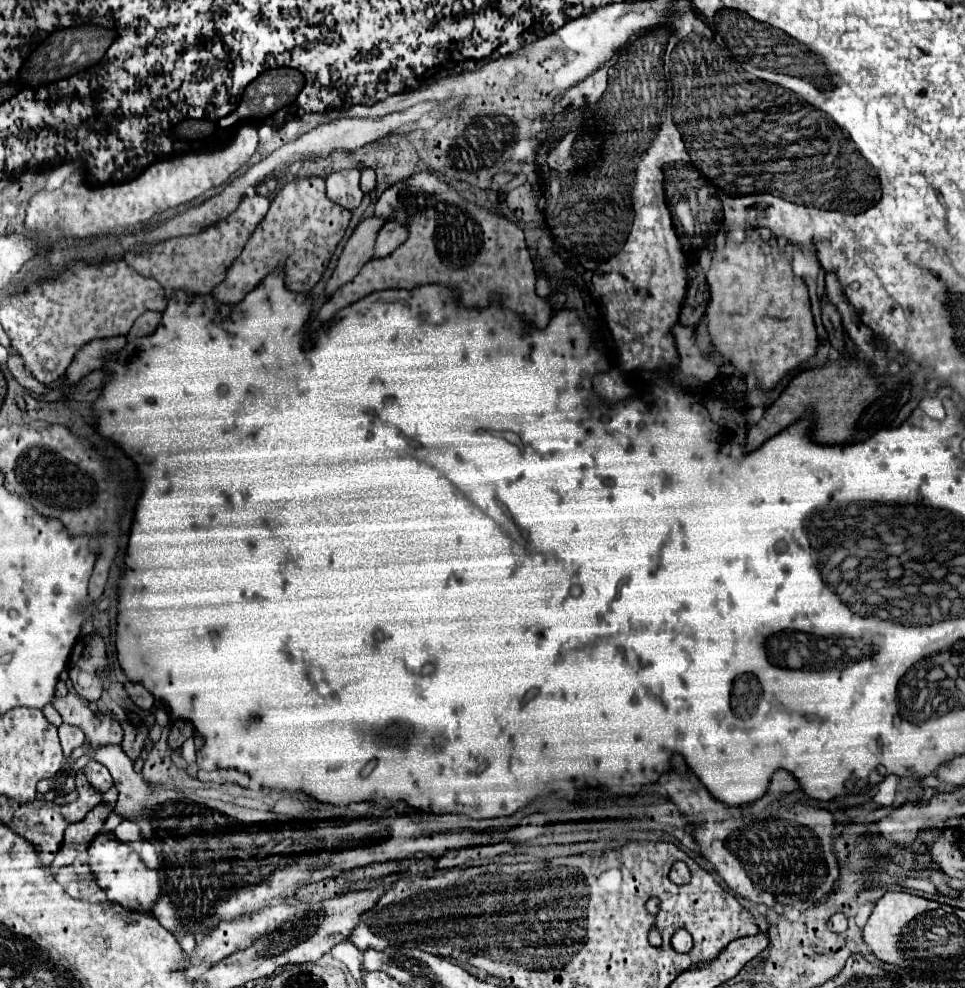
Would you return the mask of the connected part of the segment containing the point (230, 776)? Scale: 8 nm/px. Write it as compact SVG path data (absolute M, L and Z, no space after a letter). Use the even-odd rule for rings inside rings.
M216 771L216 783L234 783L234 785L240 785L240 787L248 787L250 779L248 775L244 773L238 773L238 771Z

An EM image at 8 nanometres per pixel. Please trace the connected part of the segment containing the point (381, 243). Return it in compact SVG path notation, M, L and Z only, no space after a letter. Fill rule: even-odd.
M390 221L388 225L384 225L384 231L378 233L374 257L390 255L406 239L408 239L408 227L404 223L400 223L400 221Z

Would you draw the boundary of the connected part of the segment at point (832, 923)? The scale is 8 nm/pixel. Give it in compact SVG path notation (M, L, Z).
M836 913L836 915L828 921L828 927L830 927L830 931L834 931L834 933L844 933L844 931L848 929L848 919L846 919L842 913Z

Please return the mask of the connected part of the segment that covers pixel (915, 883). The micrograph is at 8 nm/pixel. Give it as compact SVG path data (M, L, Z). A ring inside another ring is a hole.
M906 879L902 885L904 885L904 887L908 887L908 889L916 889L916 891L932 893L932 895L940 893L940 891L936 889L936 885L934 885L930 879Z

